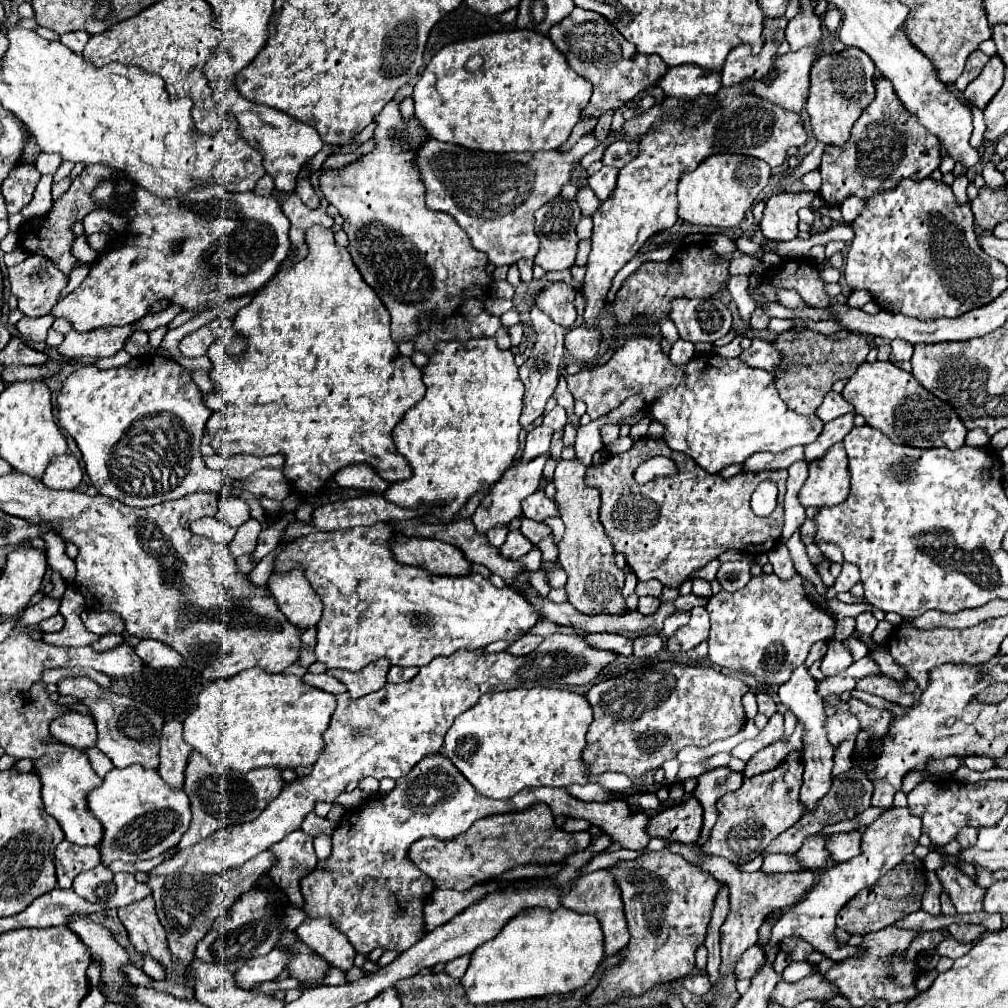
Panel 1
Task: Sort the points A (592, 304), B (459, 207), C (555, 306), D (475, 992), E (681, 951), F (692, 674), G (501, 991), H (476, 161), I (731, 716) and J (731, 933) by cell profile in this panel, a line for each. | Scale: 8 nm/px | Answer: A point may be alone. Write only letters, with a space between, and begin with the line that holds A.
A
B H
C
D G
E
F I
J

